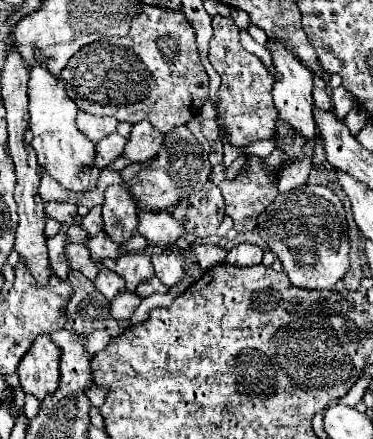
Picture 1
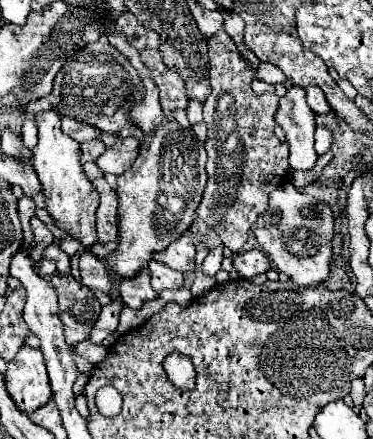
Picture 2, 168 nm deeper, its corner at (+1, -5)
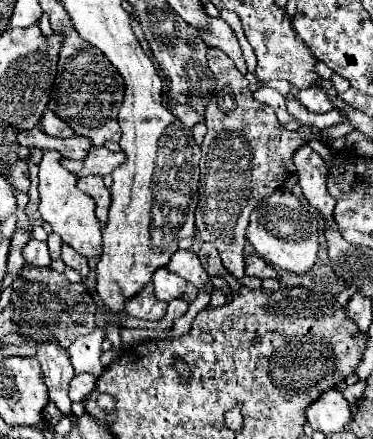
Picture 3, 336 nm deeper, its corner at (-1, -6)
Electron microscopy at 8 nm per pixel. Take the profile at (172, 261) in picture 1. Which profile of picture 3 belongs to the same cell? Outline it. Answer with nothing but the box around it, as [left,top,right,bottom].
[152,269,186,301]

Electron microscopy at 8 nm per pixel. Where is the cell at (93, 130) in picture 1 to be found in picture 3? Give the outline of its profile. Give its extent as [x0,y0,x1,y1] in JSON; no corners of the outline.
[40,109,74,139]

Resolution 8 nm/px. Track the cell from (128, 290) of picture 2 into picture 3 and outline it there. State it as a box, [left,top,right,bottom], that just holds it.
[126,283,166,321]

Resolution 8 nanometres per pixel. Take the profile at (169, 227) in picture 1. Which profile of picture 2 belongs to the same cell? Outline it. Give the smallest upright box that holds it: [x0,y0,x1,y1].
[154,234,196,272]

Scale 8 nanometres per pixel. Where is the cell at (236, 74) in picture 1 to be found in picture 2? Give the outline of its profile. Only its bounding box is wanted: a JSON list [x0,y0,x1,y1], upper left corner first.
[196,32,288,254]

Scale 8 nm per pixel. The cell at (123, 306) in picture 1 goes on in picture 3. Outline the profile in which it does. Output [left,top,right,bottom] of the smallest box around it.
[68,327,104,377]

